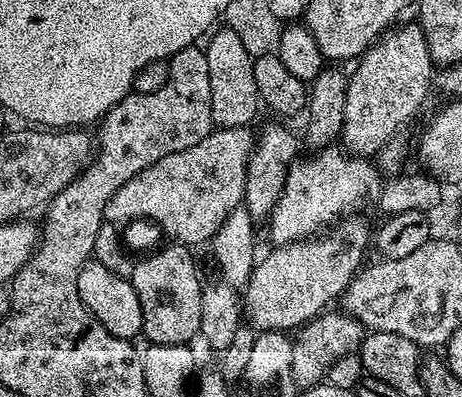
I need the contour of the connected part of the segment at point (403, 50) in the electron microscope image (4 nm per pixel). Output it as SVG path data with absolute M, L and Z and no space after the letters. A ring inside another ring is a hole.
M394 26L388 33L382 35L365 52L360 62L354 66L358 67L349 75L349 84L345 90L347 105L345 106L340 142L350 155L376 156L377 152L382 151L389 144L389 140L398 134L397 130L400 129L401 123L407 122L424 105L425 98L429 95L429 87L431 91L434 86L435 64L427 49L425 34L421 32L420 26L401 26Z

